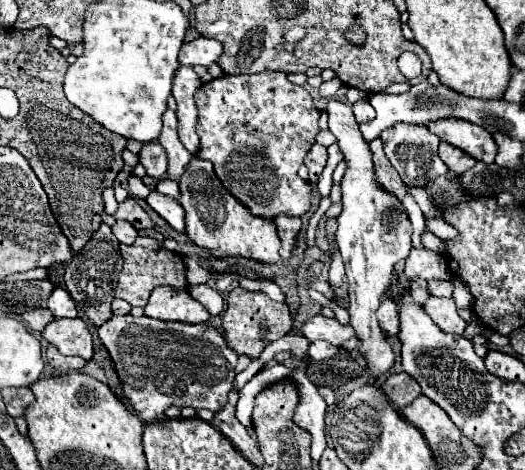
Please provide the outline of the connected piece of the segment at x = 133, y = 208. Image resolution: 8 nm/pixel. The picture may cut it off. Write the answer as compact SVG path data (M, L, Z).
M127 198L125 202L121 202L121 204L119 204L119 208L117 208L117 212L115 212L113 216L115 216L117 220L121 218L121 220L131 222L137 230L143 230L143 228L153 228L151 218L147 216L147 212L139 206L139 202L137 202L135 198Z

